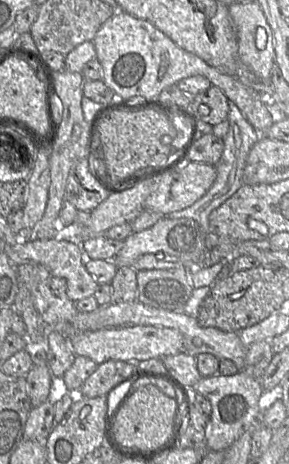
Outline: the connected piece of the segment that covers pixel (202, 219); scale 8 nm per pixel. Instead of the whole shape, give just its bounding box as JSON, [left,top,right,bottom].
[164,101,261,234]

